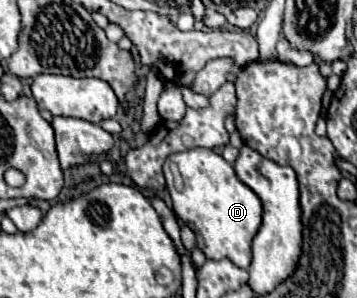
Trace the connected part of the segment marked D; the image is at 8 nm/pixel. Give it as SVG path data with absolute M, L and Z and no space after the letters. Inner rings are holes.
M192 148L166 158L164 178L172 196L174 212L196 234L198 248L206 258L230 258L236 266L248 268L252 260L250 244L262 222L262 202L244 182L238 180L234 168L214 150ZM178 176L182 186L178 186Z

